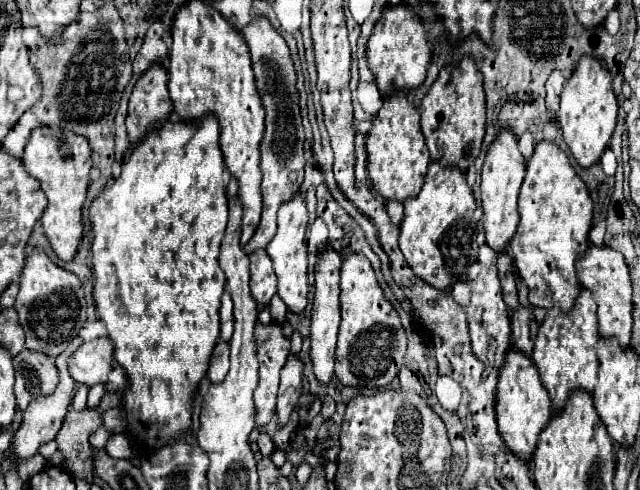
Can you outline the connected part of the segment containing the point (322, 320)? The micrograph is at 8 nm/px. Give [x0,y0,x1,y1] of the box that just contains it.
[310,248,340,386]

